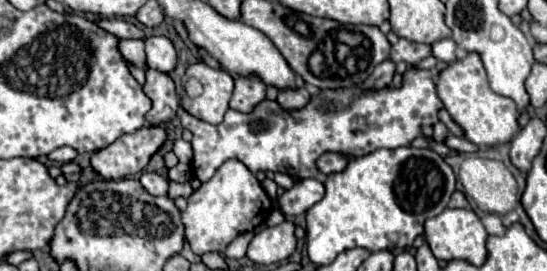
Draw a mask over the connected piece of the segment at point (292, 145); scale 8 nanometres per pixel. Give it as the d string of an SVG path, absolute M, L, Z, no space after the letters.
M408 66L402 76L402 86L386 86L380 90L364 90L360 86L350 88L326 88L320 94L312 96L310 102L300 110L284 110L276 100L262 100L252 112L238 112L228 110L222 124L208 124L204 120L198 120L190 114L182 116L184 128L192 130L192 170L200 178L200 182L206 182L214 176L214 172L226 162L226 160L240 160L248 166L252 174L256 172L284 172L292 176L294 180L302 178L320 178L320 170L316 166L318 158L326 152L336 152L346 158L358 158L364 154L370 154L378 148L400 148L410 146L416 138L422 136L424 128L432 128L436 122L440 122L438 112L442 110L442 102L436 96L434 88L434 76L430 70L422 70L416 66Z

